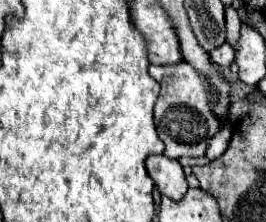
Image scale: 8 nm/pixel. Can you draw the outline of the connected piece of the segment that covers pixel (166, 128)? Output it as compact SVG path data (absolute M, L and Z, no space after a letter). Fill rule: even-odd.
M180 62L174 66L150 66L150 76L156 78L162 86L162 92L154 106L154 120L160 140L166 144L166 158L182 158L182 156L204 156L208 148L208 140L224 126L222 116L218 116L212 108L216 104L216 90L208 86L208 80L188 66L188 62Z

